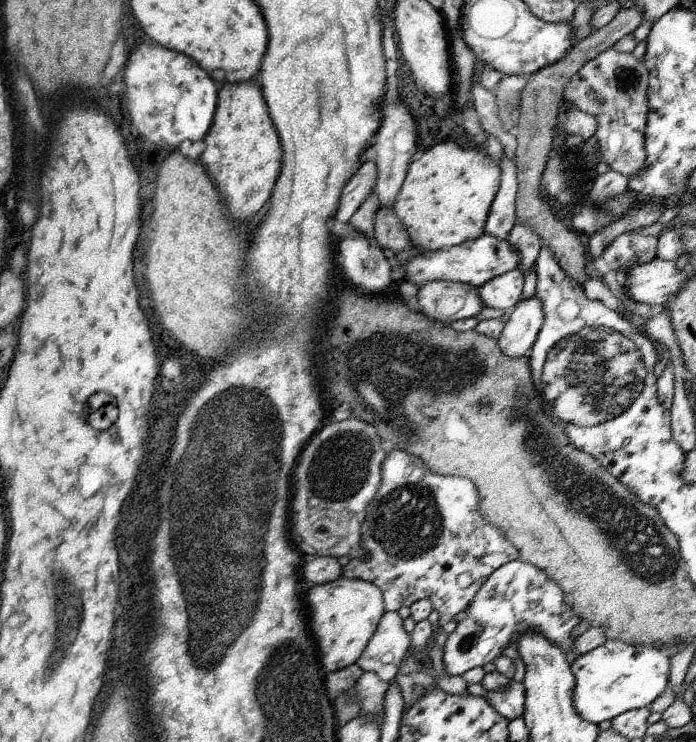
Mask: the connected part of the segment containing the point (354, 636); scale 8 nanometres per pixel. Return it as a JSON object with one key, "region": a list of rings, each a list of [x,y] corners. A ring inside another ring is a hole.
{"region":[[[335,578],[333,582],[321,586],[309,586],[305,592],[305,608],[309,630],[321,652],[321,666],[325,674],[339,672],[351,664],[355,664],[365,650],[367,642],[375,634],[379,620],[385,614],[385,600],[383,592],[365,580],[351,580],[351,578]]]}

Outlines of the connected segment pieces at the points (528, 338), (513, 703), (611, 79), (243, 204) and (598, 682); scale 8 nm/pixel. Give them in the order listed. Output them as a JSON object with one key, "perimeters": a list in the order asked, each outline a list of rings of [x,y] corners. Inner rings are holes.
{"perimeters":[[[[533,296],[531,300],[521,300],[509,310],[509,320],[505,322],[501,336],[497,340],[499,350],[507,358],[523,358],[529,354],[537,334],[543,326],[543,310],[541,302]]],[[[509,680],[507,686],[487,692],[485,700],[487,700],[487,704],[489,704],[495,712],[499,712],[503,718],[515,720],[515,718],[521,718],[521,714],[523,714],[525,688],[521,686],[521,682]]],[[[609,48],[581,66],[563,90],[563,102],[597,118],[597,130],[593,136],[597,138],[599,154],[611,172],[617,172],[627,180],[647,166],[643,140],[647,122],[647,80],[643,58],[635,60],[627,52],[615,52]]],[[[253,82],[221,84],[213,122],[201,142],[203,152],[199,160],[215,182],[219,194],[225,198],[229,214],[239,220],[251,218],[269,198],[281,162],[281,146],[269,120],[261,90]]],[[[605,640],[601,646],[585,656],[569,658],[571,672],[575,676],[573,706],[581,720],[599,724],[613,720],[629,710],[649,708],[649,704],[669,688],[669,656],[677,648],[657,650],[655,646],[629,646],[621,640]]]]}

